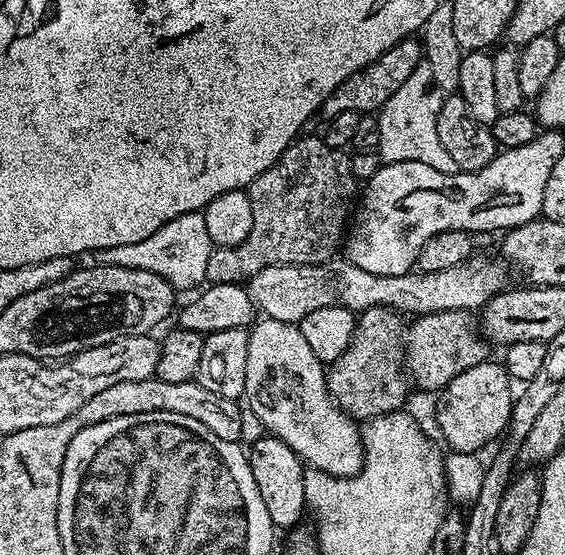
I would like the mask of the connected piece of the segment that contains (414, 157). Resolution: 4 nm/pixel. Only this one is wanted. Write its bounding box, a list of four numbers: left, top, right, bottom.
[378,63,457,173]

